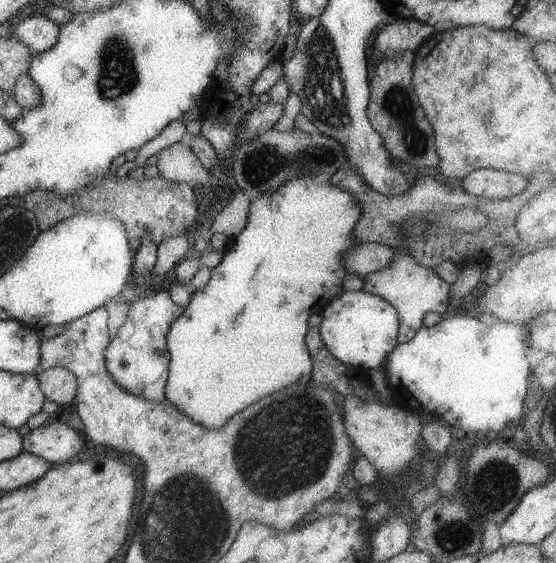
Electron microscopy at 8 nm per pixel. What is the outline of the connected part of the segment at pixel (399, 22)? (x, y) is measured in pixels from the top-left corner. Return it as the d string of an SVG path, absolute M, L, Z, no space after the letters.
M397 17L391 23L384 25L375 35L376 50L393 49L395 52L402 50L414 51L423 40L429 39L434 29L429 24L418 22L414 19Z

